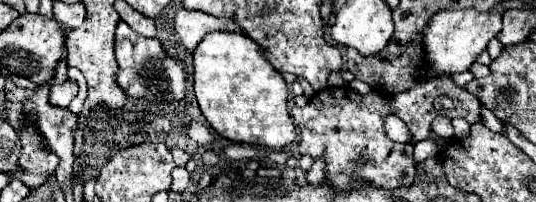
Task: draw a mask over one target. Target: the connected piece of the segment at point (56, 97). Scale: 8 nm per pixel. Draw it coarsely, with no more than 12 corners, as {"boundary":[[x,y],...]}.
{"boundary":[[74,80],[52,84],[50,102],[66,108],[78,94]]}

